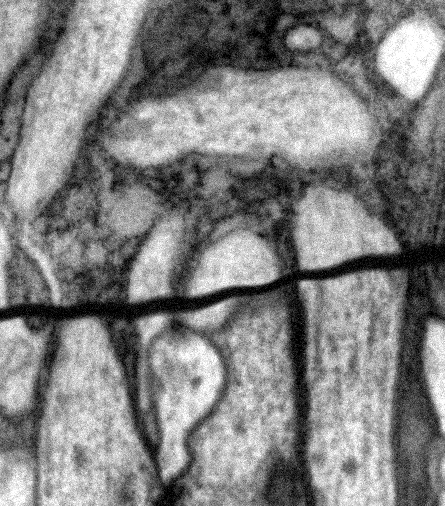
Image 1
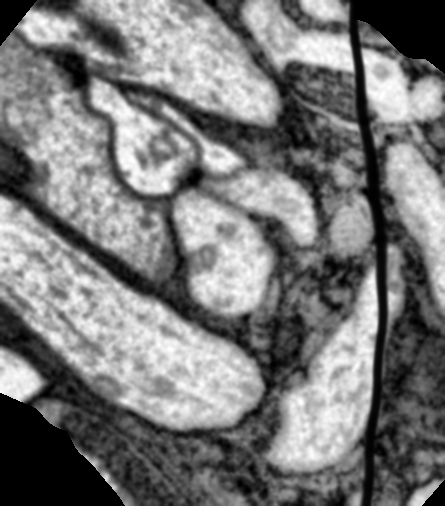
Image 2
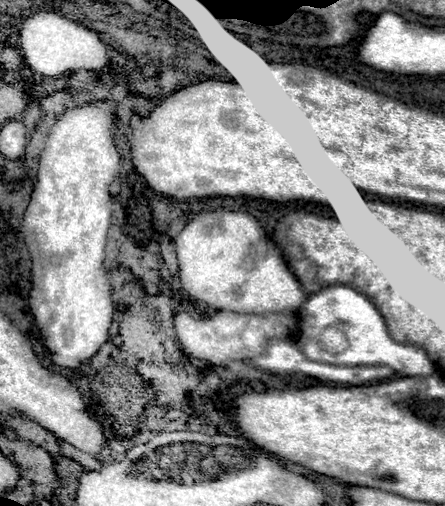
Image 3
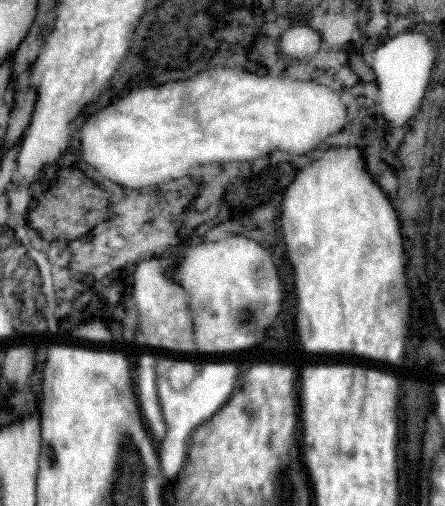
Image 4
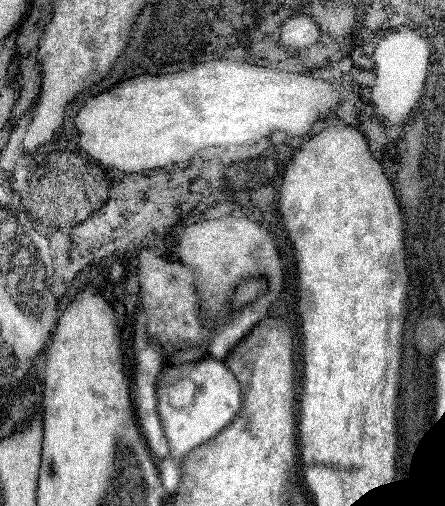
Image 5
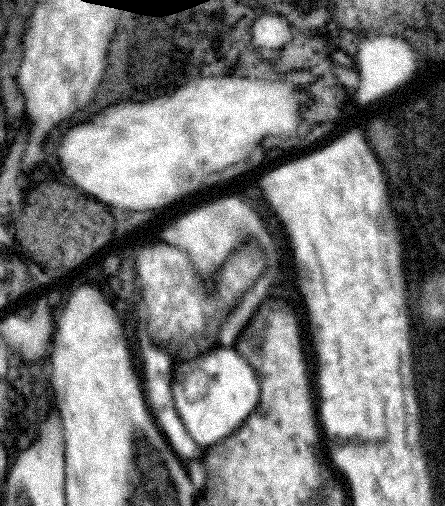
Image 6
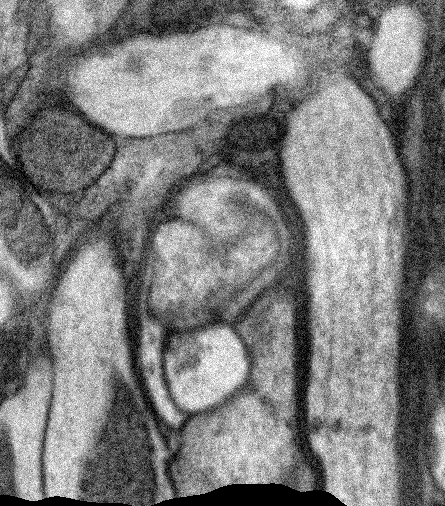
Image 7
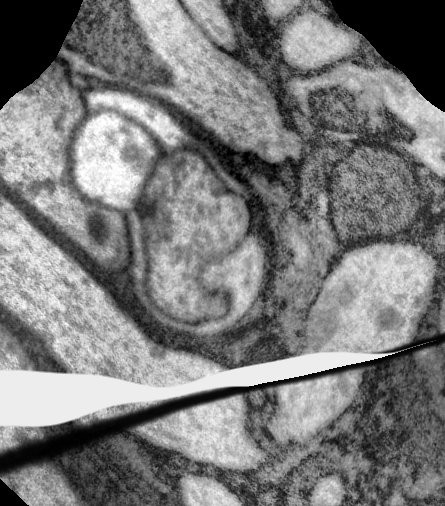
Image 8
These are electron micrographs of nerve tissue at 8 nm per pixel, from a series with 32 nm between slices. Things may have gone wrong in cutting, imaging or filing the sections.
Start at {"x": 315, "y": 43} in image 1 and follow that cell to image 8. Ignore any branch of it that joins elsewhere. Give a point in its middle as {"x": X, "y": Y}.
{"x": 329, "y": 493}

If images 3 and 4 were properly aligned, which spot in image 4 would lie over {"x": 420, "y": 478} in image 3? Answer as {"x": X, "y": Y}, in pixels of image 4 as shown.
{"x": 58, "y": 492}

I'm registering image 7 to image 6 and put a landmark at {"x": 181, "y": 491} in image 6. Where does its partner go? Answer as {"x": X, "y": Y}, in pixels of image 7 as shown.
{"x": 155, "y": 455}

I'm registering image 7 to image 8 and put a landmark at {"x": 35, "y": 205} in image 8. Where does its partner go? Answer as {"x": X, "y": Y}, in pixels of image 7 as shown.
{"x": 292, "y": 394}

